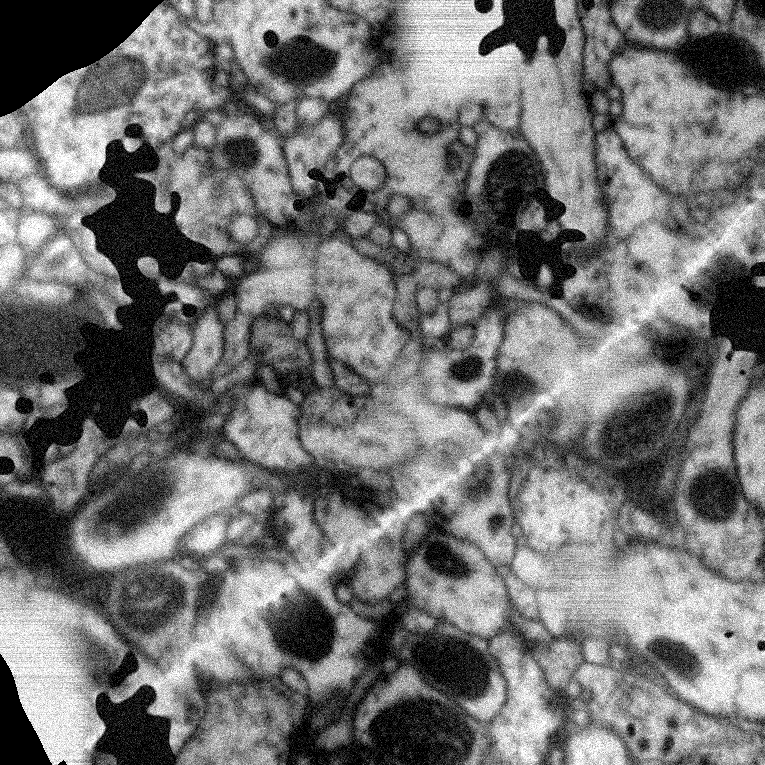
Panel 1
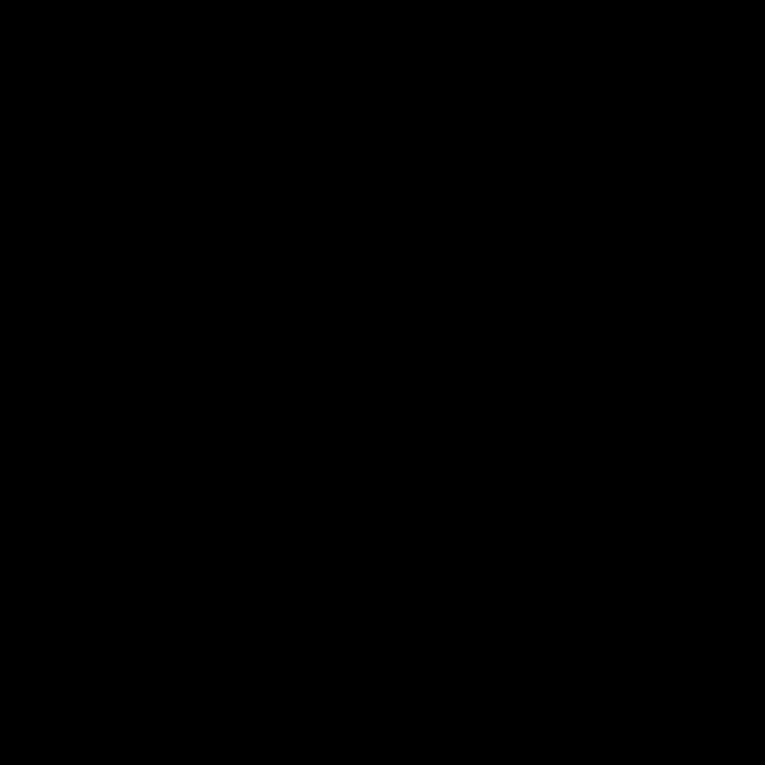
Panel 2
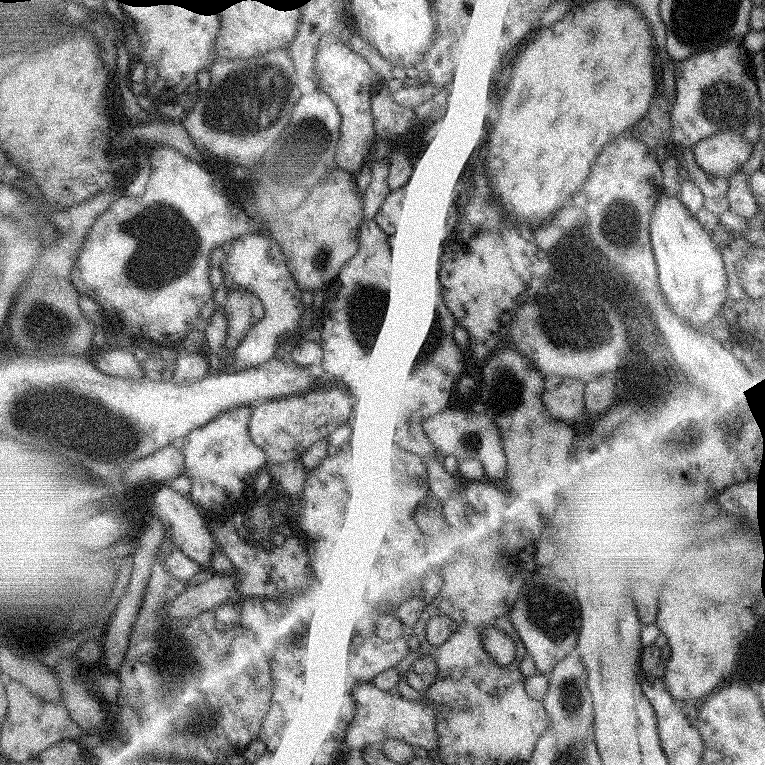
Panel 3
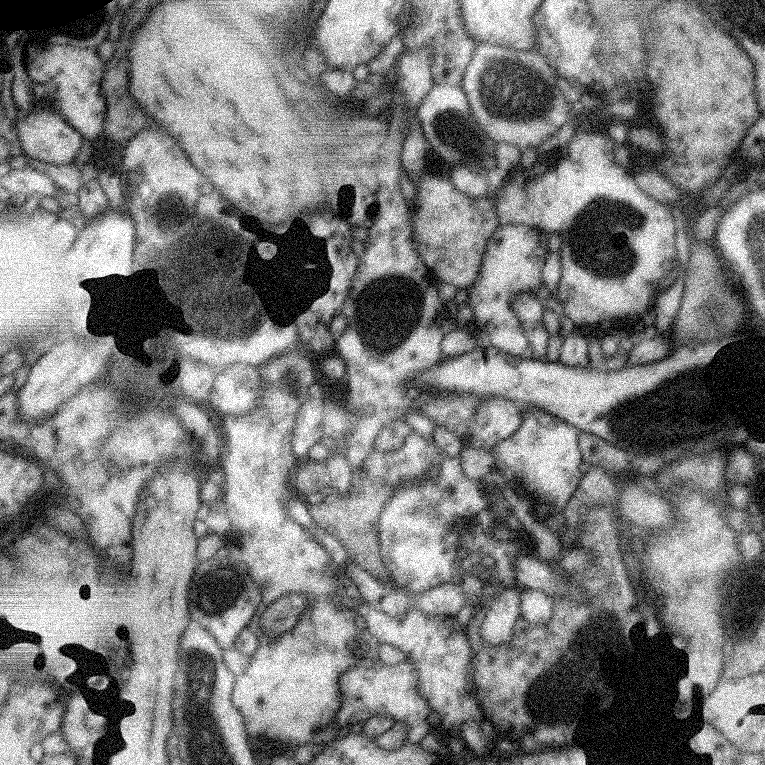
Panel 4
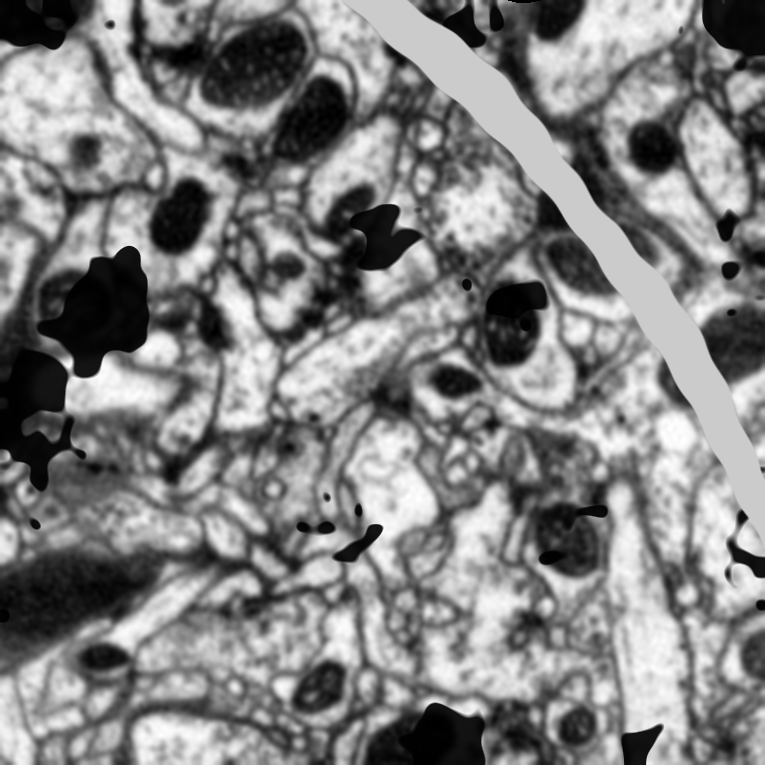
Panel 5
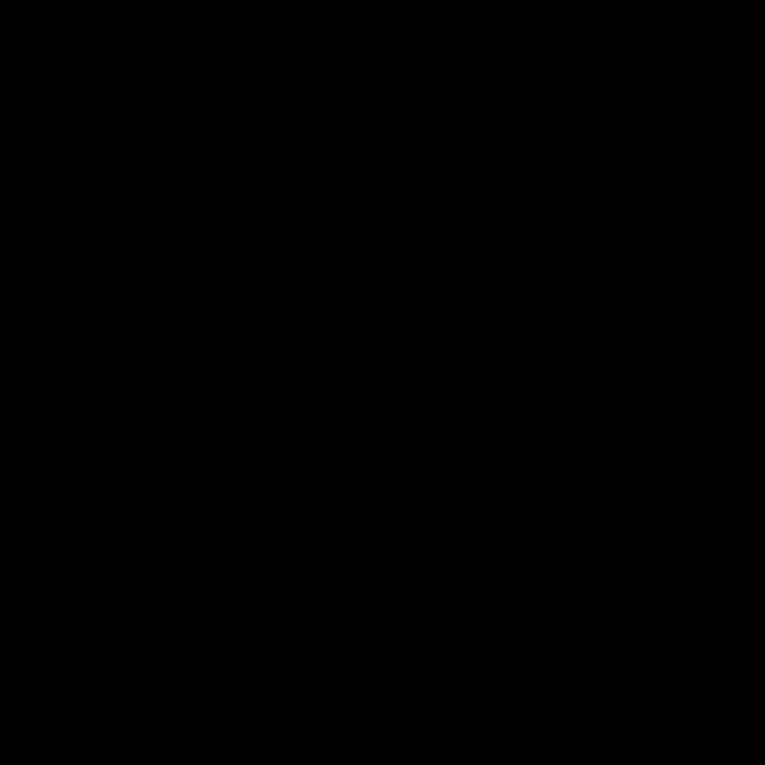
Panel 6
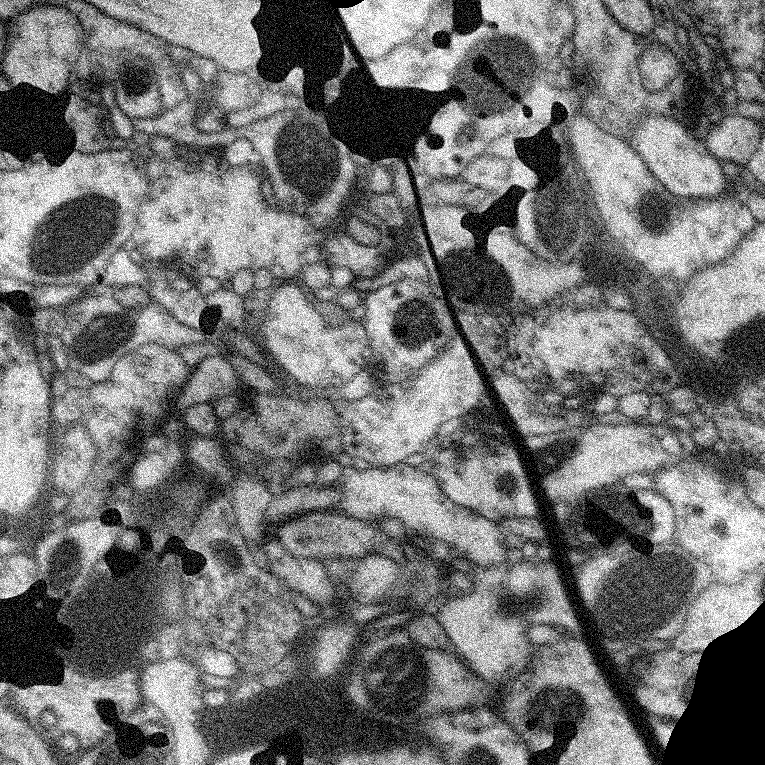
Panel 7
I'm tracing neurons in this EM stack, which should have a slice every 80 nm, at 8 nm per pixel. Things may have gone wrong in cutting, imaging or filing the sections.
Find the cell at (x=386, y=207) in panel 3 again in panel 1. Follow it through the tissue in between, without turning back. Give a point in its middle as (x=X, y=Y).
(x=525, y=566)

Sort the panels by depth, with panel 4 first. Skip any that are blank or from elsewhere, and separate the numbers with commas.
4, 3, 1, 5, 7

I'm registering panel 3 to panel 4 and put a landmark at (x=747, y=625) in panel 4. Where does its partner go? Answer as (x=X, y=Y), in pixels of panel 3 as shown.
(x=27, y=639)

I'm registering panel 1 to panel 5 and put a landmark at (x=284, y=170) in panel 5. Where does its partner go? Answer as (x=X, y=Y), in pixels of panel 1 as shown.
(x=410, y=629)

